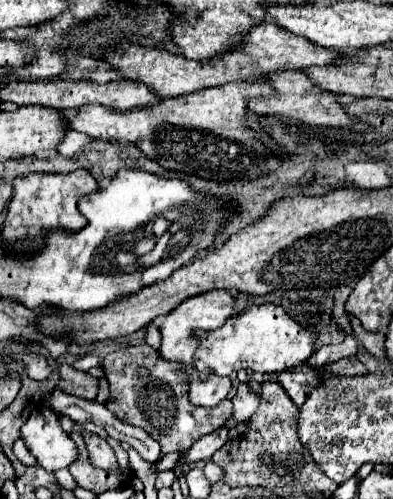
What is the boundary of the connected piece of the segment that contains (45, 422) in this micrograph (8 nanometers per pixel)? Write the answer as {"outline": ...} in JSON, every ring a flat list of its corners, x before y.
{"outline":[[46,406,32,410,26,424,20,428,20,438,28,452,48,472,68,468,78,456,74,442,62,430,56,414]]}

